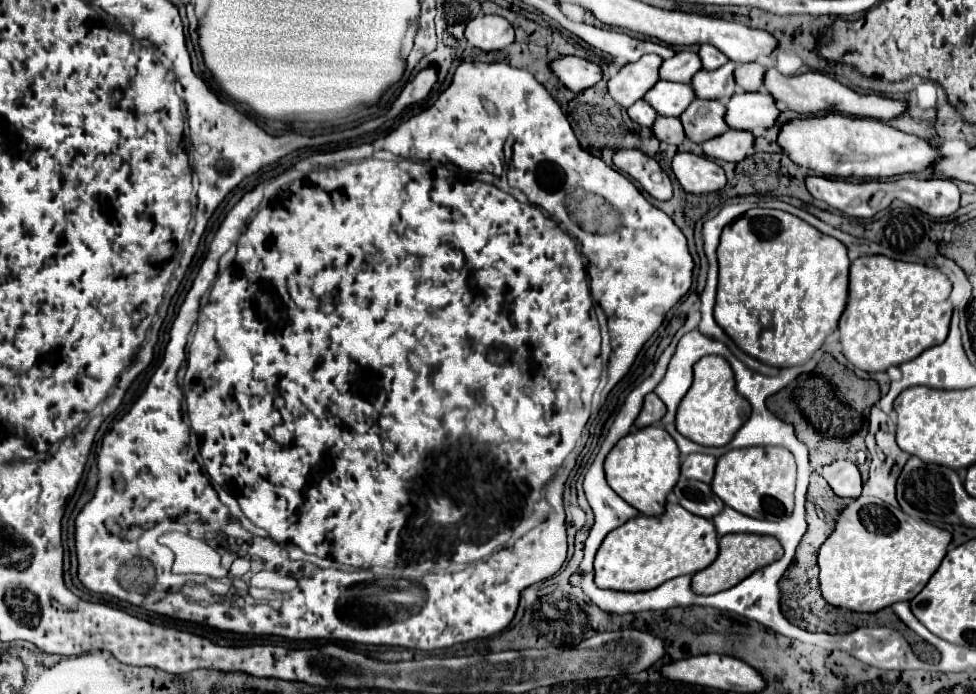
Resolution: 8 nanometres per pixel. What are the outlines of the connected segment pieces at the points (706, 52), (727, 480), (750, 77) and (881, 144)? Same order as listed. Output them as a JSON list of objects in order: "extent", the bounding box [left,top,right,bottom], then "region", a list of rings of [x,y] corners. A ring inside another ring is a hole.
[{"extent":[699,45,727,71],"region":[[[701,45],[699,49],[699,59],[701,59],[701,65],[703,69],[707,71],[713,71],[713,69],[719,69],[721,65],[727,63],[727,57],[713,45]]]},{"extent":[711,447,795,521],"region":[[[783,447],[731,449],[719,457],[711,487],[725,505],[743,515],[771,521],[787,517],[793,511],[795,457]]]},{"extent":[733,61,765,91],"region":[[[757,61],[751,63],[739,63],[733,77],[735,83],[743,89],[743,91],[759,91],[763,87],[763,75],[765,75],[765,67]]]},{"extent":[777,111,939,179],"region":[[[837,111],[813,115],[805,119],[791,119],[781,125],[777,143],[785,155],[799,167],[807,167],[817,175],[855,177],[855,179],[883,179],[904,173],[929,169],[939,155],[925,139],[907,135],[885,121],[869,117],[851,117]]]}]

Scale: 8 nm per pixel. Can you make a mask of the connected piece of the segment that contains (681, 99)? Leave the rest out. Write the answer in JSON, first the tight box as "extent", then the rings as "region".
{"extent":[643,81,693,117],"region":[[[657,81],[655,87],[651,87],[643,97],[657,115],[663,117],[679,117],[689,103],[693,101],[693,89],[685,83],[673,83],[673,81]]]}

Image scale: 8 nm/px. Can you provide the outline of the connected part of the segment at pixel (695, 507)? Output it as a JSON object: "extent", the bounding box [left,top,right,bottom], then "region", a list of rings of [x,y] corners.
{"extent":[673,479,723,519],"region":[[[679,479],[673,493],[677,495],[681,507],[685,507],[693,515],[699,515],[699,517],[705,517],[705,519],[715,517],[723,509],[723,503],[719,507],[711,487],[707,483],[703,483],[703,481]]]}

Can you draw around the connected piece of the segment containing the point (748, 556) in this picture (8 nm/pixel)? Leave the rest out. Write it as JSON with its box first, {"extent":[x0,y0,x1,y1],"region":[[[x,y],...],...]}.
{"extent":[693,533,783,595],"region":[[[731,533],[719,539],[719,557],[703,571],[693,575],[693,591],[697,595],[713,595],[717,591],[731,589],[741,583],[753,571],[777,561],[783,555],[781,543],[771,535],[753,535],[753,533]]]}

